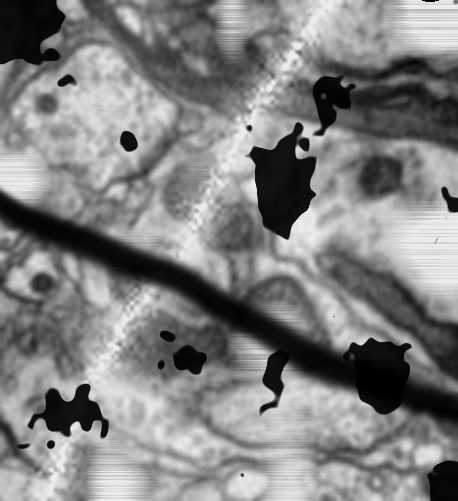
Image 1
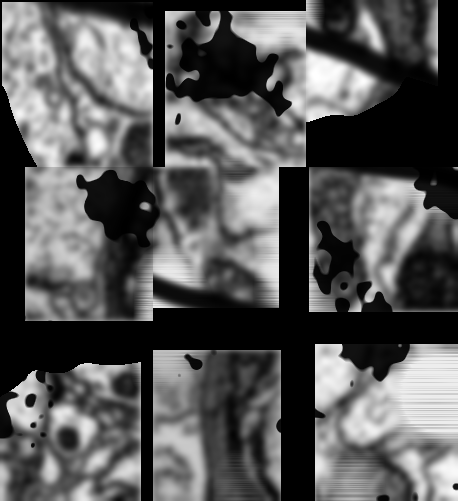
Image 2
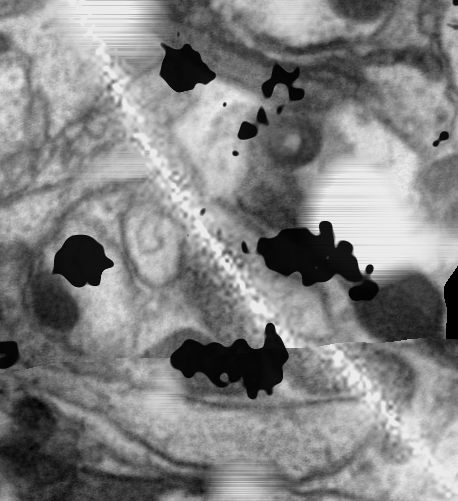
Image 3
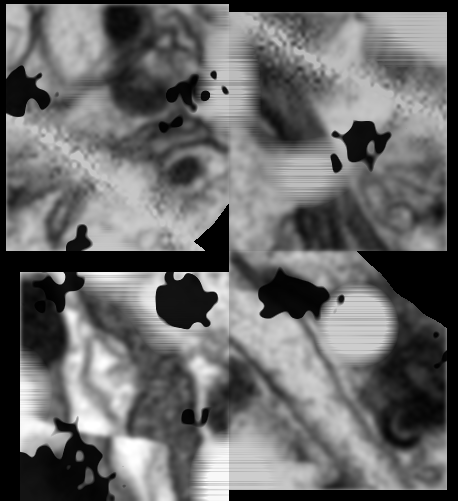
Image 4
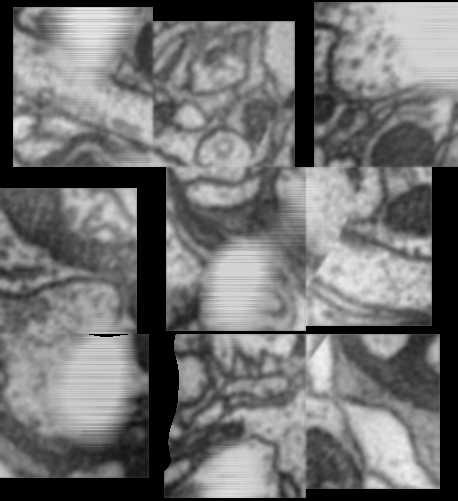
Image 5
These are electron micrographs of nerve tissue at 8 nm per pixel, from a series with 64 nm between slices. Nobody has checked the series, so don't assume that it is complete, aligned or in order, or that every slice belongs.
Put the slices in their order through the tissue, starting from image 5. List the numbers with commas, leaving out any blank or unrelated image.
5, 4, 3, 2, 1

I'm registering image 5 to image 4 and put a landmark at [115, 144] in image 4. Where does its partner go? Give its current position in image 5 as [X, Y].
[399, 96]

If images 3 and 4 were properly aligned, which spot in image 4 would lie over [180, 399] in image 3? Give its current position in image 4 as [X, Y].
[264, 368]

